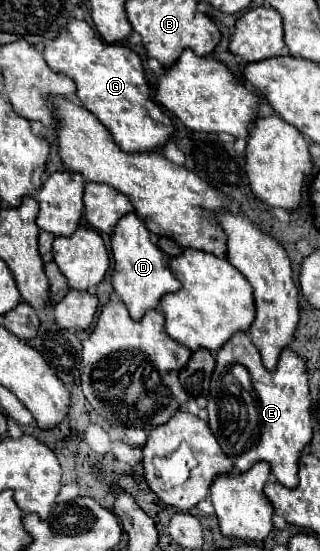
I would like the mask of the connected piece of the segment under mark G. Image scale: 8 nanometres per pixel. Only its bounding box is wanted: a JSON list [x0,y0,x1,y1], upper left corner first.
[42,20,174,152]

